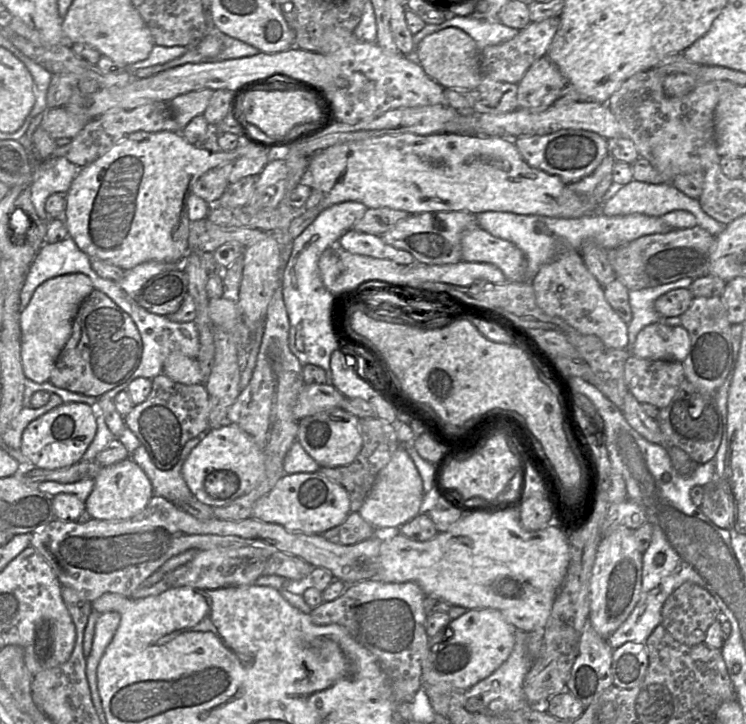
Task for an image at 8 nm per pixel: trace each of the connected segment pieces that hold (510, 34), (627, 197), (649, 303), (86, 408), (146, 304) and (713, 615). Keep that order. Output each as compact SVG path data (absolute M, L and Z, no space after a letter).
M456 15L439 25L426 24L420 32L413 35L414 51L426 36L449 27L459 28L467 33L476 42L480 51L487 46L509 41L519 32L518 29L505 26L497 19Z
M633 179L626 185L616 186L600 206L599 212L608 217L636 213L661 217L662 215L674 210L685 210L690 212L697 219L697 225L708 231L713 236L720 234L726 227L725 224L708 216L702 210L697 199L688 197L671 183L651 184Z
M683 278L668 284L628 291L632 319L628 323L628 343L625 348L626 350L631 353L638 333L645 326L659 323L661 316L654 309L655 300L661 295L677 288L688 289L692 280L691 278Z
M62 403L33 420L24 430L20 451L37 468L57 470L79 463L97 431L91 406L84 403Z
M164 271L148 280L137 292L136 302L148 312L168 316L179 310L188 294L184 271Z
M686 582L675 589L665 600L662 607L661 625L678 642L685 645L697 645L704 642L707 629L720 619L720 608L713 596L703 587Z

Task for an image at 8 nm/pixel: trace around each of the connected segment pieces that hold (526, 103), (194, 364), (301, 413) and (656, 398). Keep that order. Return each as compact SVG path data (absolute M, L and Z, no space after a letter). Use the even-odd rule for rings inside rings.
M541 57L517 83L519 109L544 111L559 98L568 85L558 67L547 57Z
M177 351L172 352L165 359L162 373L173 381L186 385L205 384L206 382L198 360Z
M331 382L304 384L293 407L296 420L313 415L332 407L341 407L344 395Z
M633 355L625 361L627 389L640 403L666 407L685 379L682 362L643 359Z

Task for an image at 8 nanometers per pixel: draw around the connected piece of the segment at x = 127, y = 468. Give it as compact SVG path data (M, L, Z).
M128 457L111 466L102 466L94 478L94 487L85 501L92 519L119 521L139 514L154 496L152 484L144 471Z

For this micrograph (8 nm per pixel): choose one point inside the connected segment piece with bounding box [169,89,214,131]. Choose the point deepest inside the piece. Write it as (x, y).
(186, 107)

